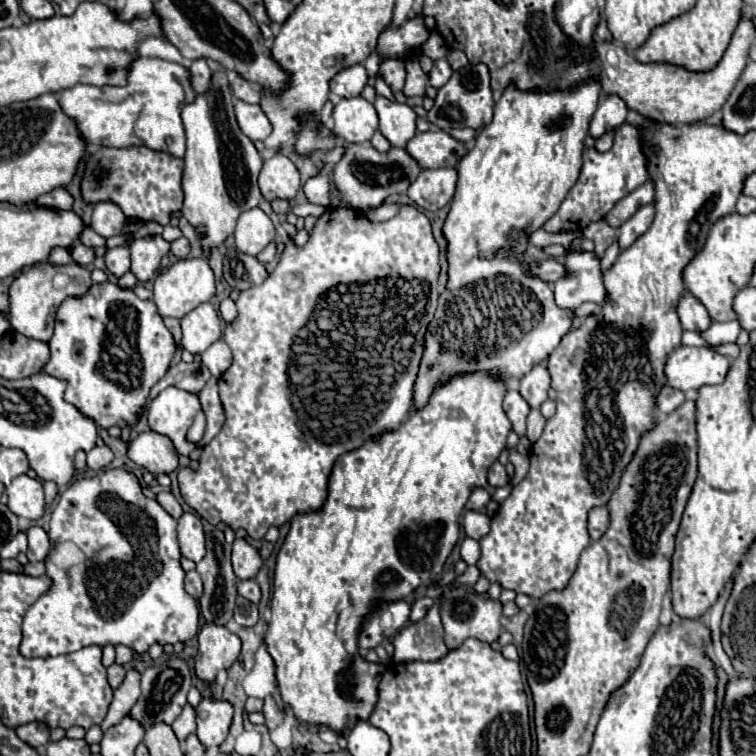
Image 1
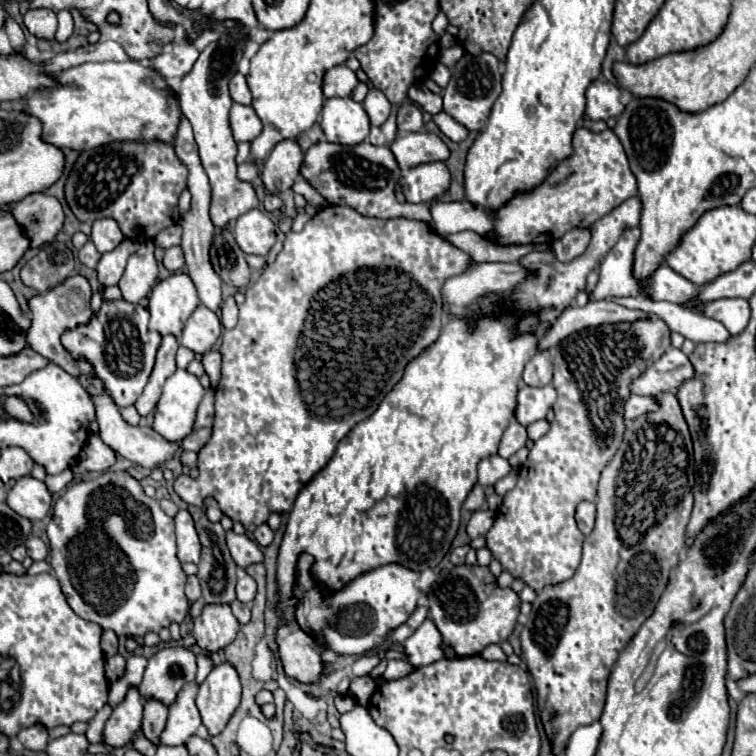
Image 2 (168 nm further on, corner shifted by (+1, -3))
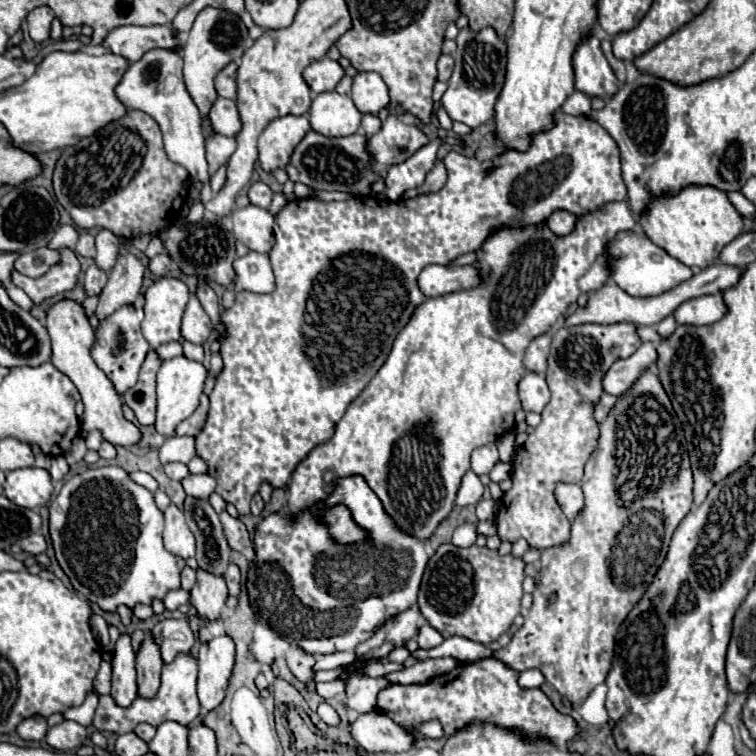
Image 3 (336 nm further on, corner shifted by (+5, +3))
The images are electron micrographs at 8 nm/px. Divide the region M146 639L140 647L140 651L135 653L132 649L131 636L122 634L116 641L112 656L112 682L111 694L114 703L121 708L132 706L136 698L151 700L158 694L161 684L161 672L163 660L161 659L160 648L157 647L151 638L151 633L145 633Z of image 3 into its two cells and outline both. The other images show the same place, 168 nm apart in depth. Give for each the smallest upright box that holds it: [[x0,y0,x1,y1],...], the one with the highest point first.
[[135,632,163,700],[111,634,139,708]]

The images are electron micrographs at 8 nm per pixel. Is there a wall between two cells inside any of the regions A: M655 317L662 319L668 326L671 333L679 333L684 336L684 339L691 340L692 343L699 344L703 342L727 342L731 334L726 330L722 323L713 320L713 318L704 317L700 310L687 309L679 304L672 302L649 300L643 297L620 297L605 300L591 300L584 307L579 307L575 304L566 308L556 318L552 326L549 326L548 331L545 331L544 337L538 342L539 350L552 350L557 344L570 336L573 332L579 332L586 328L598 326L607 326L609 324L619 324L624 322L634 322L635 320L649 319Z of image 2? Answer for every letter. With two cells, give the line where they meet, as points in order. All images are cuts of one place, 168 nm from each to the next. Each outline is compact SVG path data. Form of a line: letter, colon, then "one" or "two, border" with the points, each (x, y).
A: two, border (612, 300), (629, 308), (642, 309), (650, 317)

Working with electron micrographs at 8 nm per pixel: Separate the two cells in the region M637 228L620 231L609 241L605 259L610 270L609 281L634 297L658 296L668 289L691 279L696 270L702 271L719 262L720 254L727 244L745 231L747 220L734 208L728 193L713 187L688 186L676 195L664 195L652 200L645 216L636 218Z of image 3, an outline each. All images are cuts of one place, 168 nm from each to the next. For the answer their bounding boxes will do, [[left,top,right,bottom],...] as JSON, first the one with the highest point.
[[636,186,747,271],[605,227,696,297]]

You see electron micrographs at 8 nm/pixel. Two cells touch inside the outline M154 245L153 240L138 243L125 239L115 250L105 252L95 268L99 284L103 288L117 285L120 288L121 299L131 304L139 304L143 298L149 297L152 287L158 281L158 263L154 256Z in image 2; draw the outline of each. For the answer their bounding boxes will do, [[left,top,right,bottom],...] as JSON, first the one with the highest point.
[[96,239,139,288],[118,240,158,304]]

